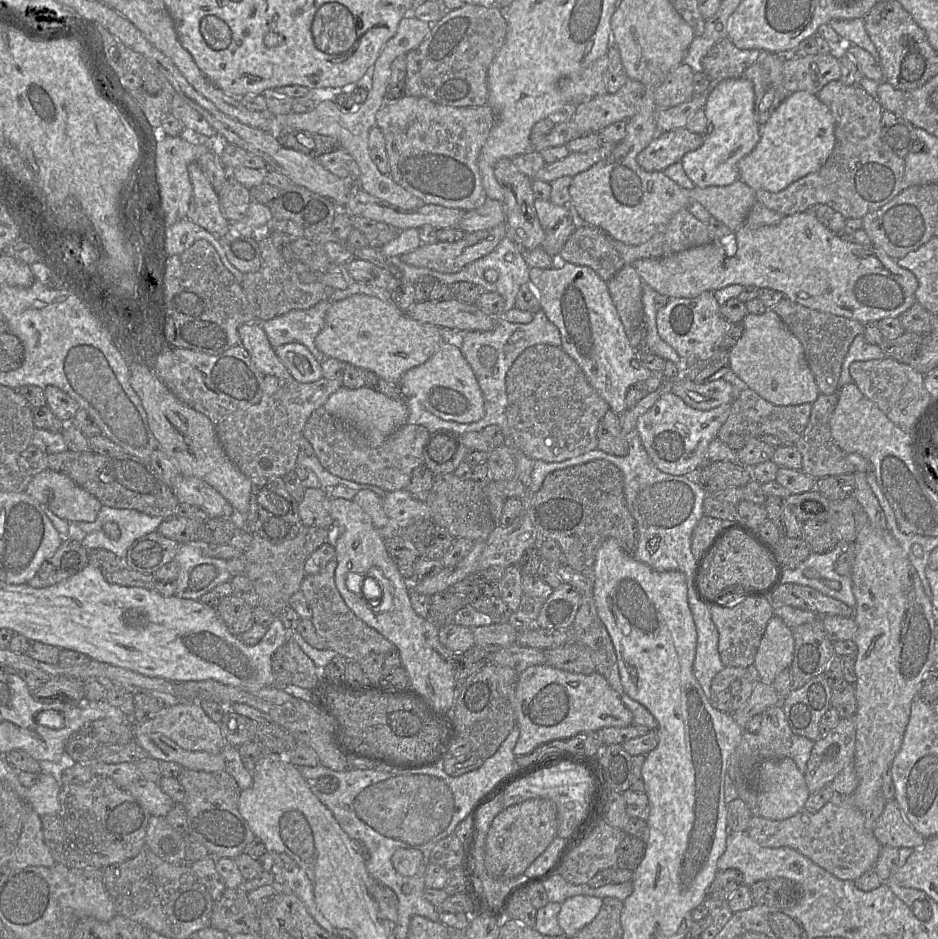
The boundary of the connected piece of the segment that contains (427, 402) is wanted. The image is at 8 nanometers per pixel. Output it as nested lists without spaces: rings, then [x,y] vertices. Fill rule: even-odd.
[[[455,340],[443,342],[425,363],[406,371],[398,385],[404,398],[415,398],[427,411],[443,420],[473,423],[484,417],[481,388]]]

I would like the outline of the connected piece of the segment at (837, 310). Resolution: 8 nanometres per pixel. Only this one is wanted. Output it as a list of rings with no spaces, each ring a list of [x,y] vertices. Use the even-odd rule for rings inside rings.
[[[810,211],[785,216],[776,225],[751,229],[746,225],[738,228],[734,235],[720,239],[723,243],[710,242],[688,250],[657,259],[640,259],[633,266],[645,284],[658,294],[674,298],[696,298],[707,291],[717,291],[738,284],[743,287],[755,286],[759,289],[776,290],[785,298],[824,313],[831,313],[854,319],[866,325],[885,318],[899,318],[915,302],[918,281],[915,275],[900,267],[897,261],[873,246],[862,246],[843,240],[831,232]],[[729,239],[727,249],[735,248],[735,254],[728,256],[720,245]]]

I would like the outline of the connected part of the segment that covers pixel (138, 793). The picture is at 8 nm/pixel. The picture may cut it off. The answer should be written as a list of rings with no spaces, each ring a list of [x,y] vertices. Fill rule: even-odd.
[[[140,779],[125,788],[154,816],[166,816],[175,802],[163,792],[157,782]]]

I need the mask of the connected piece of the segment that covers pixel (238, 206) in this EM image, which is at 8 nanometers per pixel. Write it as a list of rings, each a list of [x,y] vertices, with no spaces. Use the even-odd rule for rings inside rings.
[[[230,177],[217,193],[222,214],[229,222],[237,222],[246,216],[252,202],[247,188]]]

